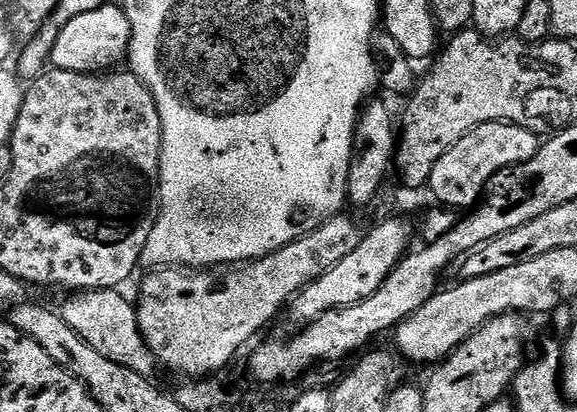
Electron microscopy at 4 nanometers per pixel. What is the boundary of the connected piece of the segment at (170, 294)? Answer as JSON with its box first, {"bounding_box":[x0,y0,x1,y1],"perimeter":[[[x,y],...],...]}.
{"bounding_box":[135,212,365,380],"perimeter":[[[340,212],[338,214],[334,214],[333,217],[328,218],[327,221],[324,222],[322,226],[318,226],[318,228],[316,228],[315,230],[308,230],[307,233],[301,235],[300,238],[297,239],[297,241],[290,242],[289,244],[285,244],[285,248],[281,248],[280,250],[275,250],[271,254],[266,254],[266,256],[264,258],[256,258],[254,262],[242,263],[242,265],[240,265],[238,268],[227,268],[227,269],[224,269],[222,272],[208,272],[206,269],[203,269],[204,271],[203,270],[183,270],[184,268],[155,268],[155,269],[152,269],[150,271],[151,275],[149,275],[148,278],[145,279],[144,282],[141,283],[139,286],[139,302],[138,302],[138,298],[137,298],[137,305],[135,306],[135,311],[137,312],[137,324],[141,328],[141,336],[145,340],[145,344],[150,348],[150,350],[152,350],[155,353],[156,363],[158,363],[158,365],[160,367],[162,367],[162,369],[164,366],[165,369],[172,370],[172,372],[175,374],[180,374],[178,376],[180,379],[198,380],[200,378],[206,378],[208,376],[218,375],[218,373],[217,373],[218,370],[225,369],[226,366],[229,365],[230,362],[233,361],[234,358],[238,356],[239,349],[241,349],[242,346],[245,345],[246,342],[249,341],[250,338],[253,337],[254,334],[258,332],[258,330],[265,329],[266,326],[269,325],[270,322],[273,321],[274,318],[278,316],[278,314],[280,317],[280,315],[282,315],[284,313],[284,311],[286,311],[292,298],[295,298],[296,296],[298,296],[298,294],[300,292],[302,292],[303,289],[305,289],[307,287],[307,285],[309,285],[313,280],[317,280],[321,276],[325,276],[325,272],[329,272],[329,268],[333,268],[335,265],[338,264],[338,262],[340,262],[341,260],[345,260],[345,256],[349,256],[349,252],[353,252],[353,248],[357,248],[357,244],[361,244],[361,240],[363,239],[364,233],[365,233],[364,227],[362,227],[362,228],[359,227],[358,224],[355,223],[354,220],[351,219],[349,215],[347,215],[347,212]]]}

